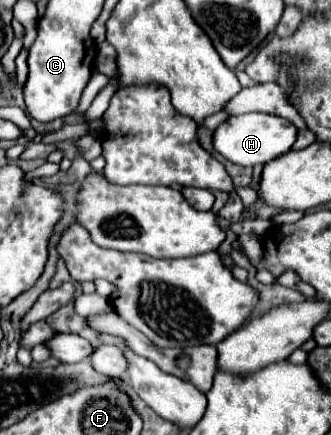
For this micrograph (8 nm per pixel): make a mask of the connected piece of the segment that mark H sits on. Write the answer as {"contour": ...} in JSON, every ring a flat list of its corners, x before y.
{"contour":[[243,113,243,115,231,115,229,121,217,127,213,145,231,163,253,167,253,165,265,165,267,161,273,161,275,157,281,157,287,151,291,151,295,139,297,139,297,127,291,121,269,113]]}

